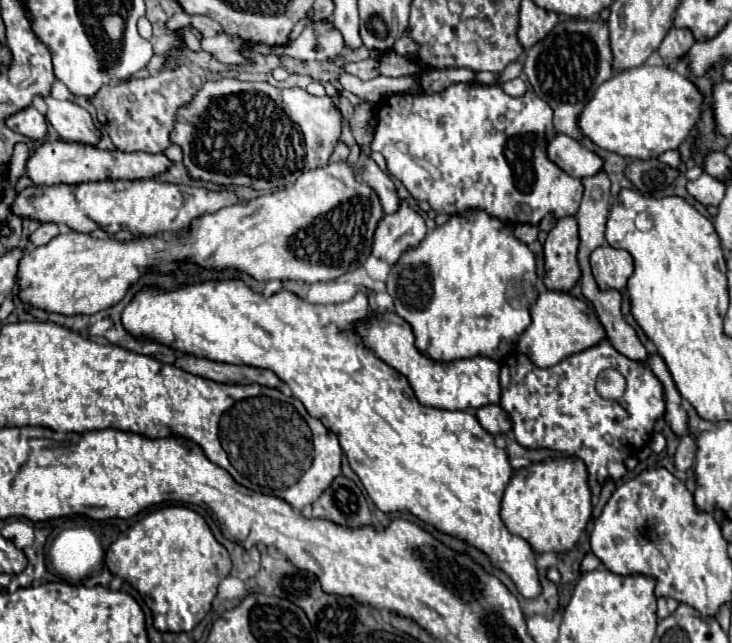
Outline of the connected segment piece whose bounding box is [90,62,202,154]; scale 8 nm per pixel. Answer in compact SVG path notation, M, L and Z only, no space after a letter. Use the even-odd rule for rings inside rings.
M182 62L172 70L166 68L148 78L128 78L114 86L102 86L90 98L90 102L96 108L98 122L118 150L158 154L170 146L168 134L174 124L174 112L186 104L186 100L190 100L190 96L194 96L200 86L202 76Z

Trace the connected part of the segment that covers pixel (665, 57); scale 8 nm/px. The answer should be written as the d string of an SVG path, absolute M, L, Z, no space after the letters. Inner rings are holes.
M672 28L668 36L662 40L658 54L666 66L674 66L688 56L688 50L692 48L692 44L694 44L694 36L690 30Z

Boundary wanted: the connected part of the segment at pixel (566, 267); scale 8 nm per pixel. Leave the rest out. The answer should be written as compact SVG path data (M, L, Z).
M574 216L560 218L544 242L544 286L548 290L570 292L580 280L576 262L578 226Z

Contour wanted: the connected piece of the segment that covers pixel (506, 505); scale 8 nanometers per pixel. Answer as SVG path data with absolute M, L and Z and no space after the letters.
M556 458L550 462L534 462L512 474L502 500L504 526L524 538L538 554L566 552L584 532L590 514L588 472L580 458Z

